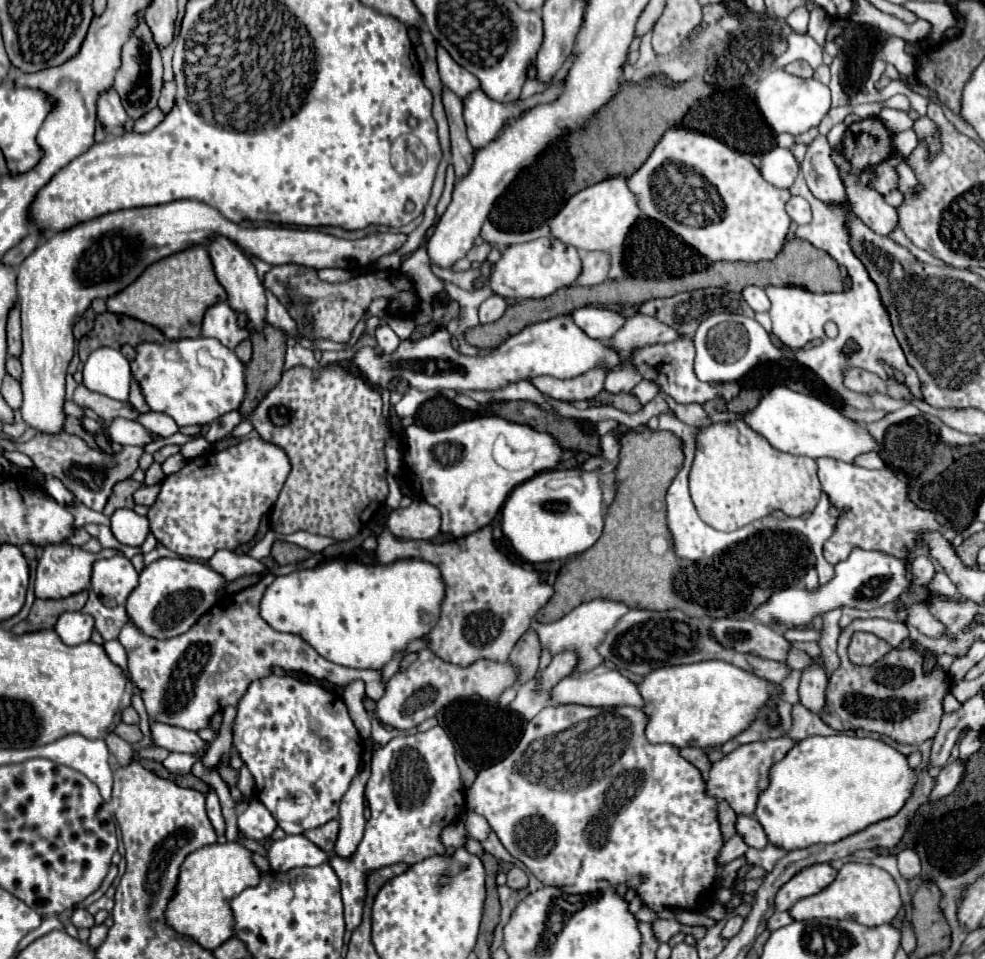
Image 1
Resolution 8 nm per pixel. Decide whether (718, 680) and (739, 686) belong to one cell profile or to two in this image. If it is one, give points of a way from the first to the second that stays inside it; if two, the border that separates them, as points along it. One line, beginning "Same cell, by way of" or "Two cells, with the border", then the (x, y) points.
Same cell, by way of (729, 685)

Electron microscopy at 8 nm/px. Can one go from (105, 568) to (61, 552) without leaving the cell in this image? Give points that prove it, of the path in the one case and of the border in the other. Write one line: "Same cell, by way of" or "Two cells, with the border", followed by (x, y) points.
Two cells, with the border (89, 587), (92, 567), (96, 561), (100, 559), (110, 559), (116, 555), (123, 555)

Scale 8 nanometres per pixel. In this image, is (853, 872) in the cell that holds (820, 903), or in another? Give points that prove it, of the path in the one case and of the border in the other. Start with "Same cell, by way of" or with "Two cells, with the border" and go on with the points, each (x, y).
Same cell, by way of (841, 894)

